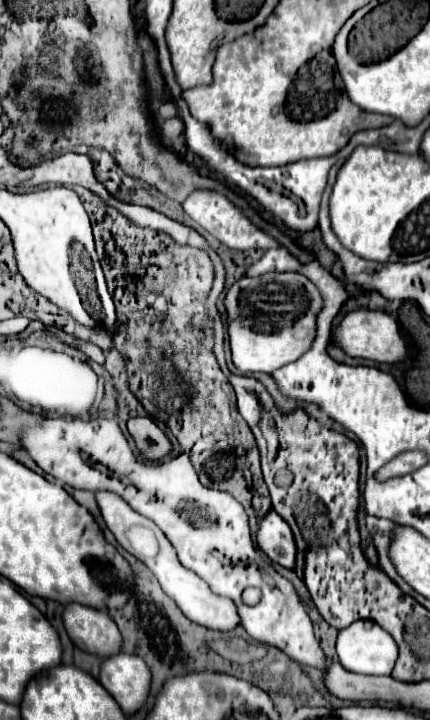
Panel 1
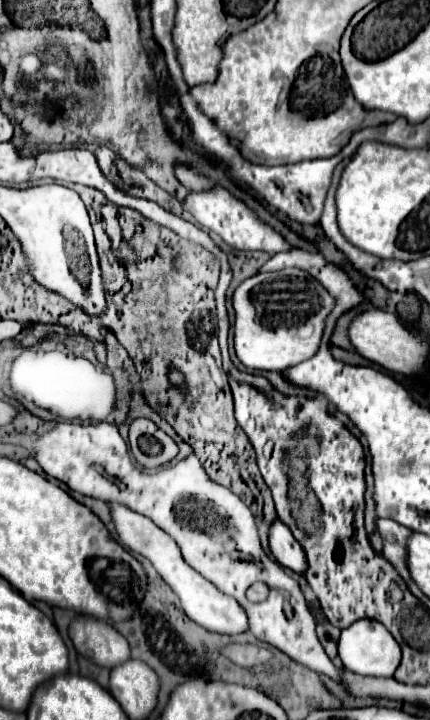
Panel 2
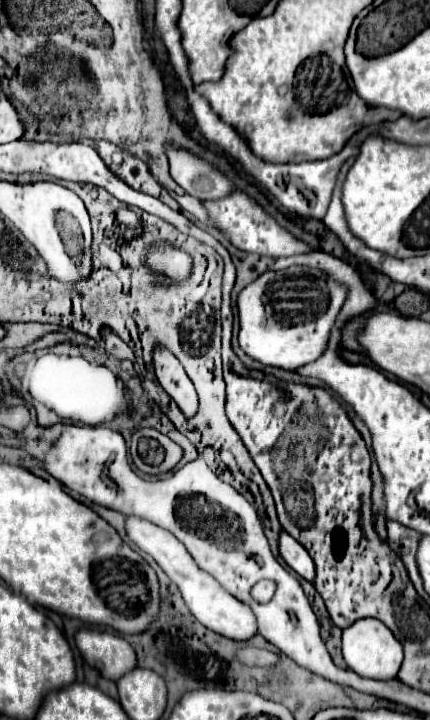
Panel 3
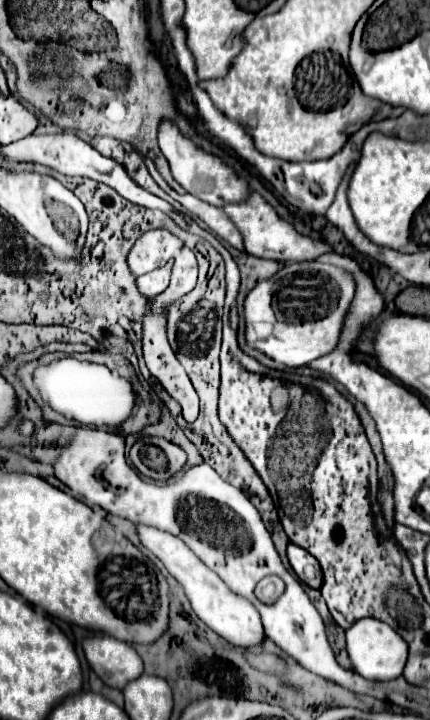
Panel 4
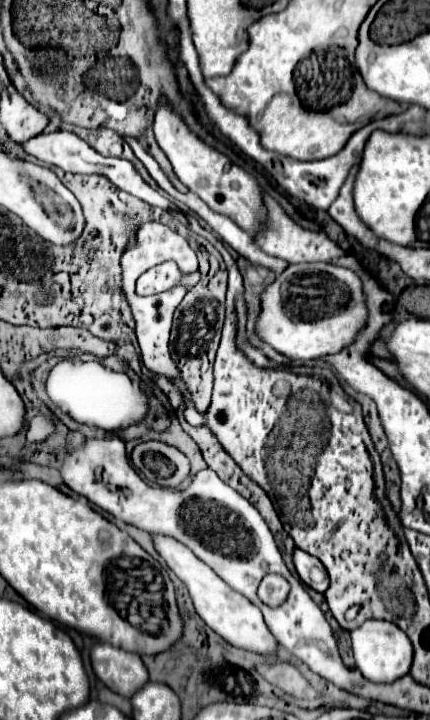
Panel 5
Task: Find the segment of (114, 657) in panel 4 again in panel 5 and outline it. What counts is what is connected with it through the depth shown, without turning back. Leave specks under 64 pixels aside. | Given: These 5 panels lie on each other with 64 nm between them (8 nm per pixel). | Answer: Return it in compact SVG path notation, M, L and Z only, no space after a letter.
M98 642L92 646L92 668L96 676L116 694L132 698L140 684L148 682L148 670L138 654Z

